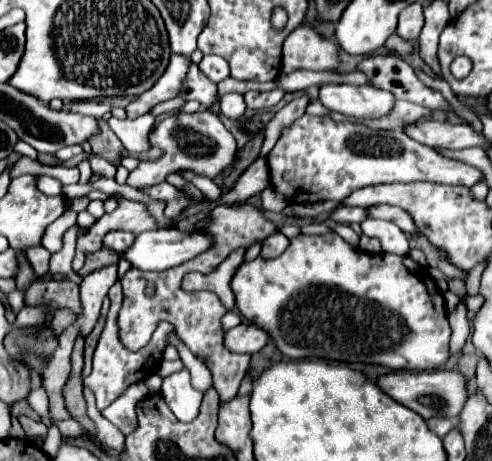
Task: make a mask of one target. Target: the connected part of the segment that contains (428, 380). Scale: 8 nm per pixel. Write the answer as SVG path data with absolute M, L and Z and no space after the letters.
M425 370L425 372L393 372L385 374L377 380L379 388L389 394L399 404L411 408L421 418L429 420L431 416L443 416L443 418L457 418L463 410L463 404L467 402L467 382L465 376L457 370Z

